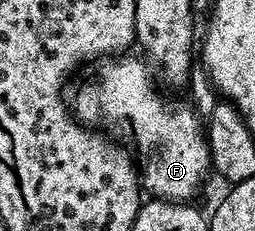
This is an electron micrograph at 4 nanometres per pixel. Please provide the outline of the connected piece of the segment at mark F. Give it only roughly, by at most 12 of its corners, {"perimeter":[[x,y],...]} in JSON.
{"perimeter":[[144,58],[94,59],[71,114],[133,139],[152,198],[192,200],[211,171],[202,120]]}

